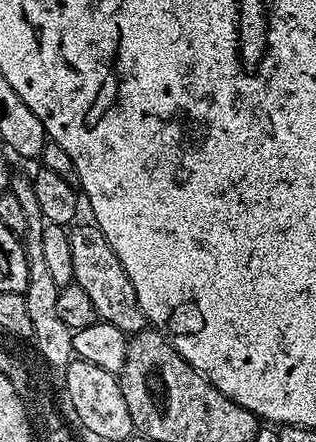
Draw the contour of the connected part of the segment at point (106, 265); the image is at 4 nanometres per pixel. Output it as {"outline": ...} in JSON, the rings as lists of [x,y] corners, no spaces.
{"outline":[[[95,224],[80,225],[73,225],[68,236],[70,252],[74,256],[75,285],[83,288],[86,296],[90,296],[99,321],[114,324],[114,328],[129,336],[141,334],[149,325],[149,320],[138,304],[138,296],[134,296],[134,284],[130,284],[130,276],[126,276],[122,260],[118,260],[114,248],[110,248],[110,240],[102,236]]]}

